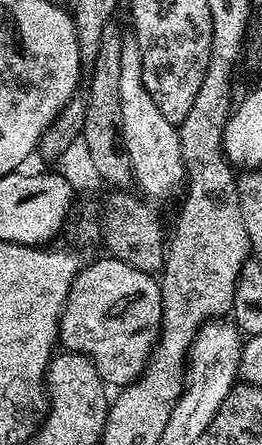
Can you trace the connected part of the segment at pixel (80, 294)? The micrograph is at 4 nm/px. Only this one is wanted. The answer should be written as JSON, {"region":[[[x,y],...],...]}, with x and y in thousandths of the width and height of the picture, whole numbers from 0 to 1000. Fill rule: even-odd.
{"region":[[[393,582],[309,600],[275,636],[260,676],[244,683],[244,703],[229,710],[221,764],[256,789],[351,807],[401,865],[485,867],[534,852],[565,822],[565,802],[580,798],[580,784],[611,760],[618,661],[592,618],[511,607],[511,598],[462,584]]]}

